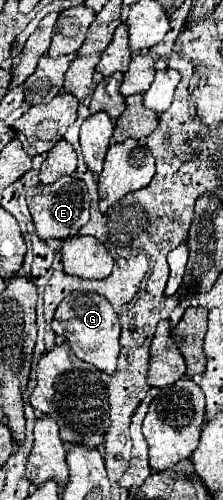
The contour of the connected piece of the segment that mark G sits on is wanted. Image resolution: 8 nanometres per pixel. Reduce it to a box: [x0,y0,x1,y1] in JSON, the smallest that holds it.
[51,293,121,375]

